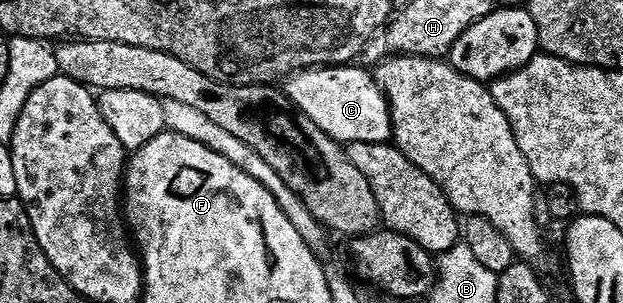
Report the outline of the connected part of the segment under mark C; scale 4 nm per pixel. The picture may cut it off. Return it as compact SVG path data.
M353 64L341 67L323 67L320 69L303 69L285 82L284 93L289 104L297 112L303 113L312 123L328 134L333 141L349 147L352 143L376 143L385 145L394 136L394 120L390 117L390 103L386 92L378 86L375 74L366 69L354 69Z

